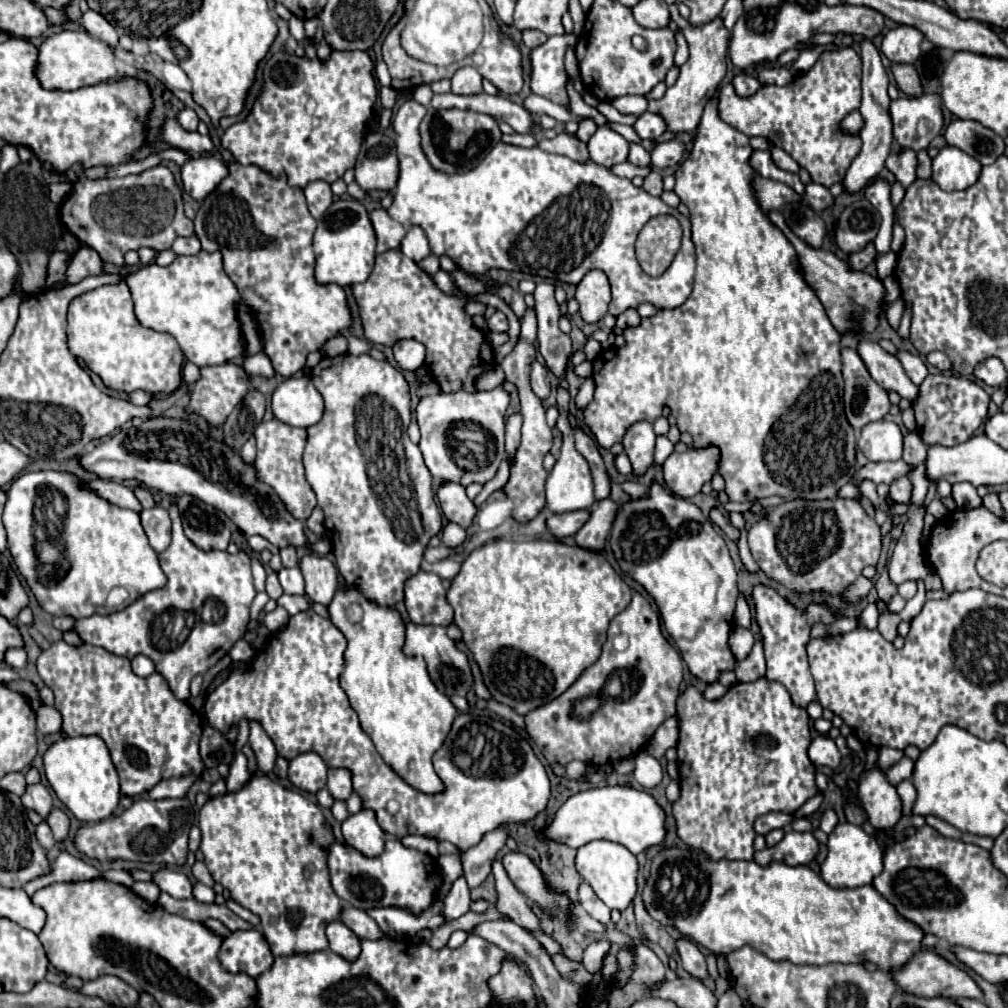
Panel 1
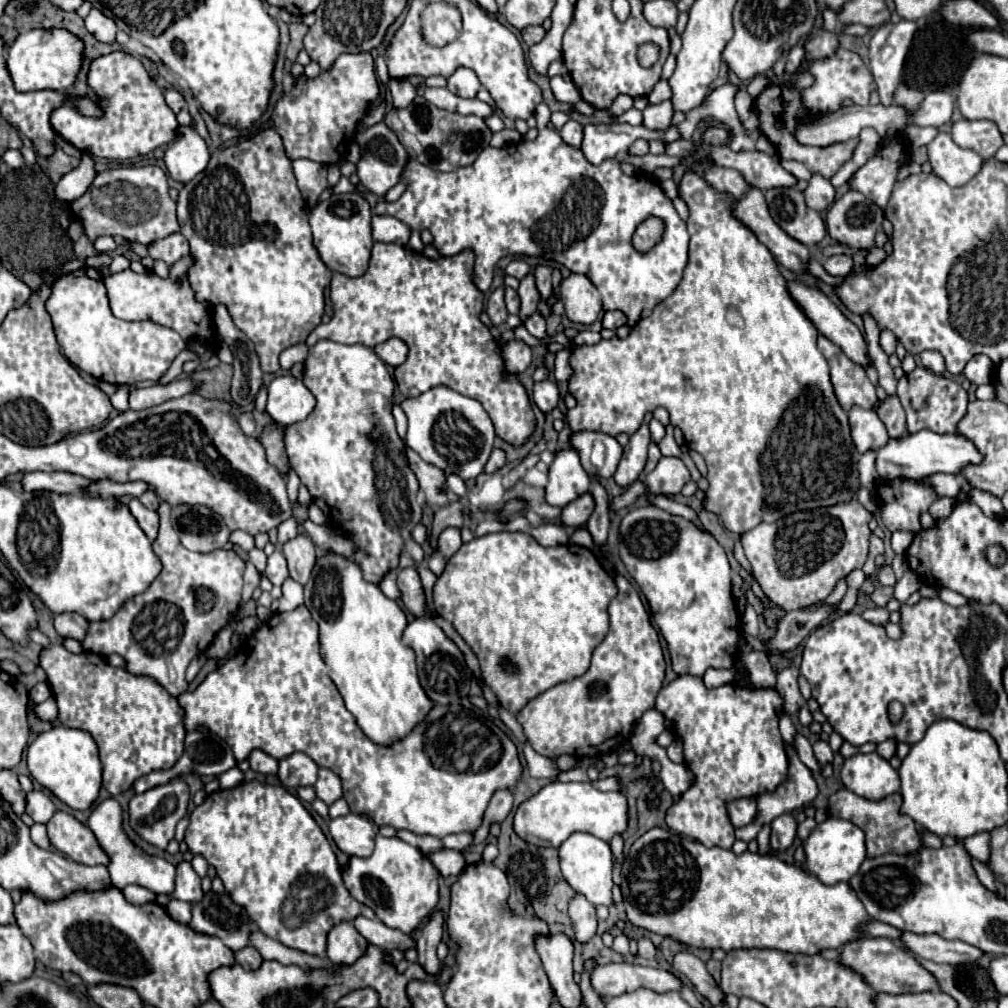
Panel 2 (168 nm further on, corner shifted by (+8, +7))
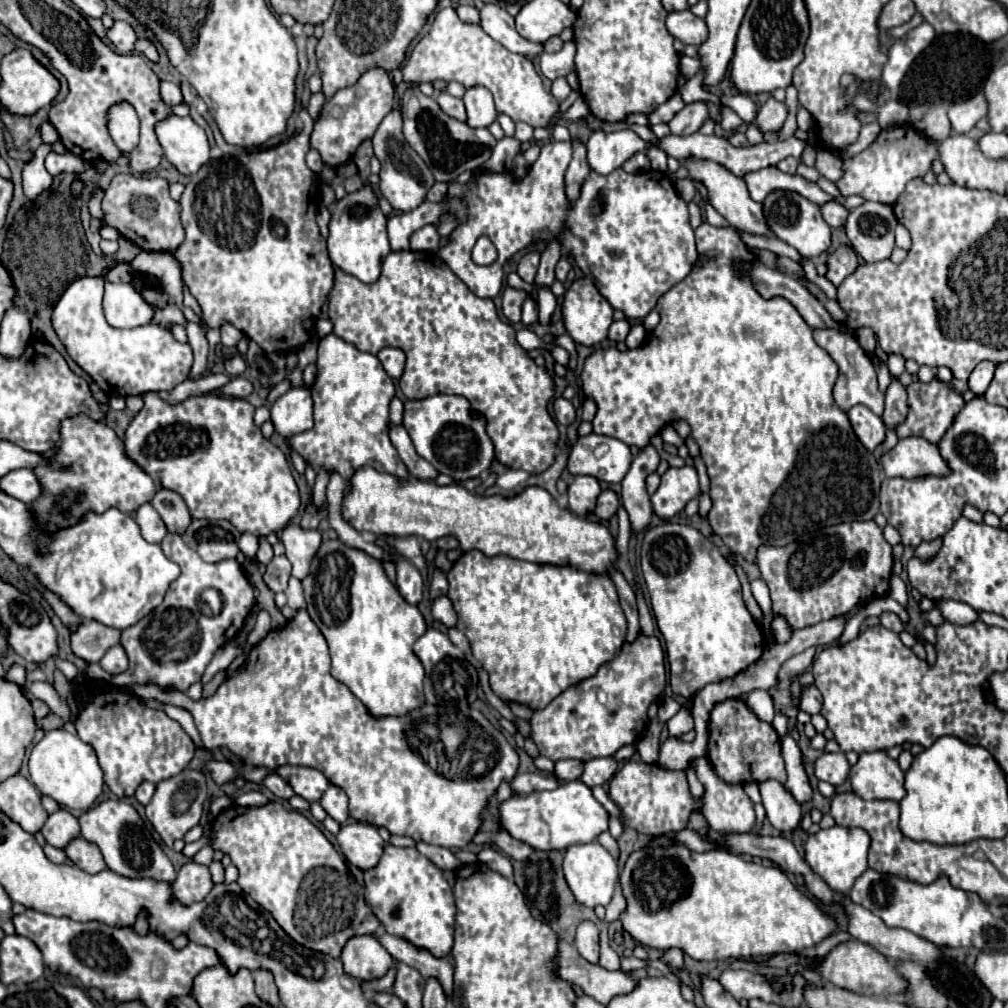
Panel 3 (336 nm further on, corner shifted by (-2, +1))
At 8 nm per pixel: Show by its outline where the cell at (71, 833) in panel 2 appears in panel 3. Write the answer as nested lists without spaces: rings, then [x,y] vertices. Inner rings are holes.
[[[76,837],[64,851],[66,851],[68,859],[74,865],[78,865],[80,869],[84,869],[86,873],[100,873],[106,869],[106,863],[104,863],[100,849],[82,837]]]

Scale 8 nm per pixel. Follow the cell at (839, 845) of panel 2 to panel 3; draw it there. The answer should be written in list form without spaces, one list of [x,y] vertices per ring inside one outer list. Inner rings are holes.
[[[834,825],[830,829],[820,829],[818,833],[808,835],[804,845],[804,859],[834,891],[848,893],[854,881],[868,869],[866,861],[868,847],[870,847],[870,837],[864,829],[846,829]]]

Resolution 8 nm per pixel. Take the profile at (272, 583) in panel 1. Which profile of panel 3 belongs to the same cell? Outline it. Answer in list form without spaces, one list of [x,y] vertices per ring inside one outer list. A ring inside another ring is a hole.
[[[260,537],[260,549],[258,549],[256,559],[258,559],[260,563],[268,563],[272,557],[274,557],[274,553],[272,553],[272,545],[266,541],[266,537],[264,537],[264,539]]]

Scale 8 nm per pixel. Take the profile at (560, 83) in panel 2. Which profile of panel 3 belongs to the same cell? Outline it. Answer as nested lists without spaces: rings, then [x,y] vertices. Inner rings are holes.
[[[564,77],[554,79],[554,81],[552,81],[552,91],[550,91],[550,93],[558,99],[558,103],[560,103],[560,101],[564,101],[564,99],[570,95],[570,87],[568,87],[566,79],[564,79]]]

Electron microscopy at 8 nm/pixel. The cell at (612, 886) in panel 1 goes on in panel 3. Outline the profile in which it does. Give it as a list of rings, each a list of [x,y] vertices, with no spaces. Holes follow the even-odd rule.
[[[598,841],[584,843],[584,845],[570,845],[564,853],[562,867],[564,867],[564,879],[578,903],[586,907],[596,907],[596,905],[606,907],[610,903],[618,881],[618,865],[616,859],[608,853],[608,849],[604,849]]]

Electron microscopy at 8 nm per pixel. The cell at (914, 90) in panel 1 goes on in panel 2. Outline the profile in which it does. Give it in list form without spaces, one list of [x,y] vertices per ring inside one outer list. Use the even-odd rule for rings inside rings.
[[[900,83],[898,89],[894,91],[894,103],[902,105],[902,107],[906,107],[906,109],[914,109],[914,107],[922,101],[922,97],[924,97],[924,95],[922,95],[918,89],[908,87],[906,83]]]

